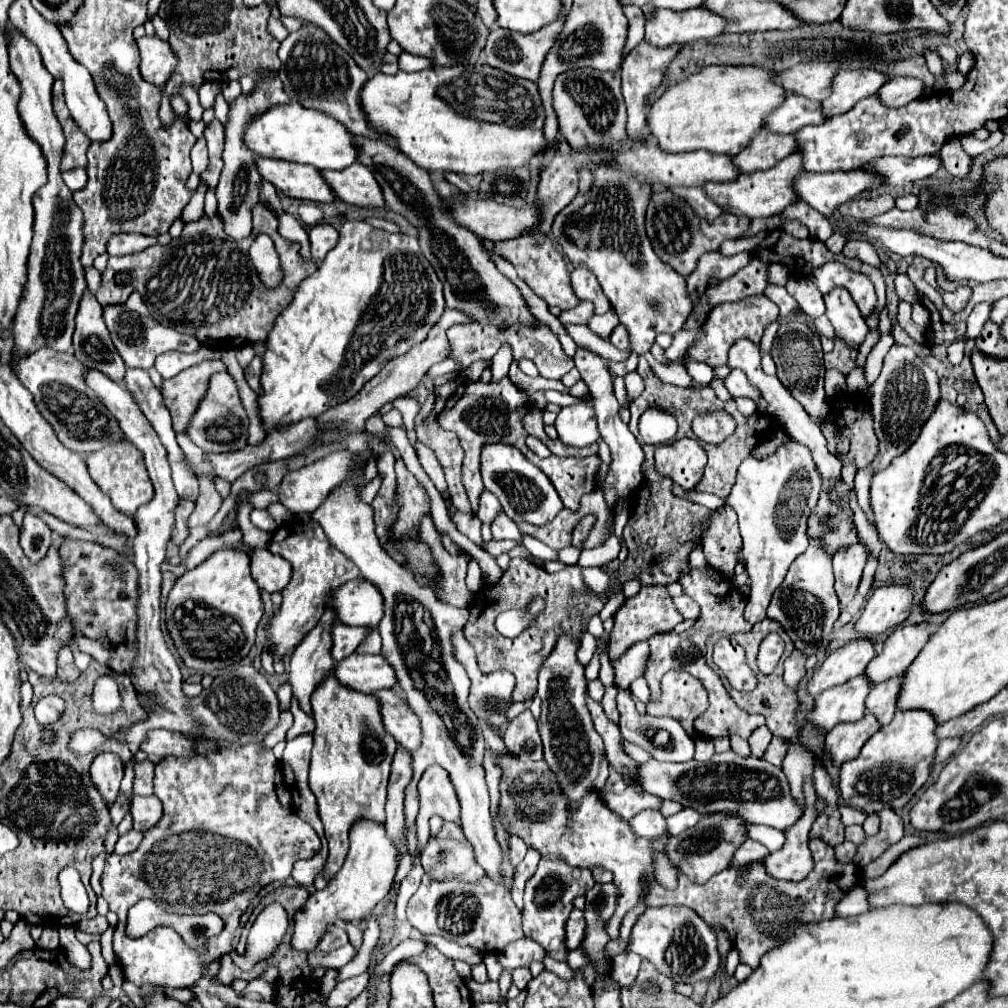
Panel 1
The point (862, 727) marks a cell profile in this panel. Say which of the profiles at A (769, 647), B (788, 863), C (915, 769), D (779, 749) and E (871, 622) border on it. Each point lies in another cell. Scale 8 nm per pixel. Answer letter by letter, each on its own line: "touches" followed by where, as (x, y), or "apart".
A: apart
B: apart
C: touches (861, 748)
D: apart
E: apart

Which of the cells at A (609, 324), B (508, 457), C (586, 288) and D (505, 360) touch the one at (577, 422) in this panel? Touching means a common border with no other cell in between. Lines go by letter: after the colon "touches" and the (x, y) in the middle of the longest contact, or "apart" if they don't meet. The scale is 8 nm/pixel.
A: apart
B: apart
C: apart
D: apart

